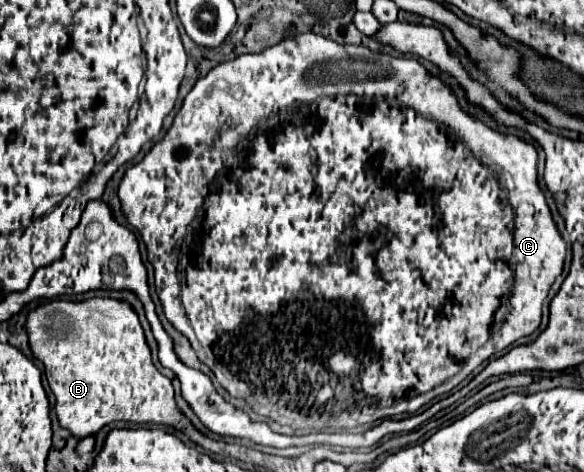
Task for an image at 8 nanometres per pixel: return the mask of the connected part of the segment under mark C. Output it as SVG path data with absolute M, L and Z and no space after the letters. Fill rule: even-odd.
M299 33L297 37L285 39L279 45L265 49L259 55L257 53L241 55L231 61L219 63L205 77L201 77L195 83L195 87L189 91L167 135L153 145L153 149L145 155L143 161L127 169L117 193L121 199L121 211L125 213L125 219L135 229L139 229L147 245L147 255L155 269L155 289L169 323L189 339L199 361L213 371L219 385L231 397L245 399L257 415L269 417L293 429L321 431L321 429L353 429L357 425L371 425L375 421L389 419L401 413L413 415L433 399L449 393L485 359L513 345L521 337L529 337L541 325L543 301L553 281L561 275L565 255L567 255L565 239L561 237L551 217L549 205L545 201L545 193L537 183L535 147L521 137L493 131L481 119L475 119L473 115L463 111L455 93L441 79L433 77L417 59L391 57L387 53L383 53L381 59L377 57L369 59L369 55L381 55L381 53L373 53L363 45L339 45L315 33ZM289 87L311 87L311 93L323 93L323 97L313 101L295 101L293 105L277 111L283 103L287 103ZM295 205L307 209L299 213L297 223L291 223L287 221L287 217L289 215L291 219L295 217L291 213L293 211L291 207ZM179 245L183 249L183 255L179 255L179 267L181 273L185 271L185 286L181 287L180 299L179 279L177 279ZM245 267L253 267L251 273L253 277L249 277L249 271Z

